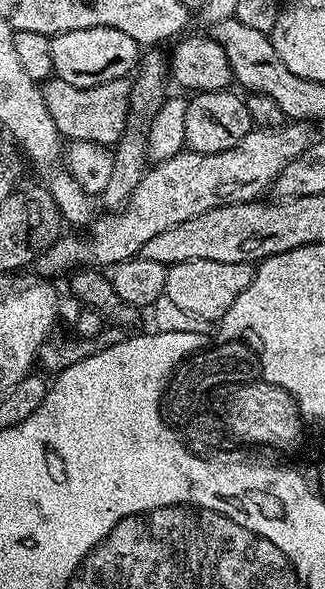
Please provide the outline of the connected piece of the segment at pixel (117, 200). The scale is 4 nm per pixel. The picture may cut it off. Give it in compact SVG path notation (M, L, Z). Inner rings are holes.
M150 50L150 52L141 57L140 63L136 69L136 77L130 90L130 119L126 133L119 138L116 147L113 149L114 169L112 170L112 178L108 180L108 186L100 197L100 204L106 210L121 210L125 208L130 200L130 195L136 190L136 186L140 182L142 173L148 168L148 153L146 151L146 142L144 133L147 131L148 125L154 119L154 115L160 110L160 106L168 98L166 92L166 80L168 84L168 64L158 53L158 50Z

